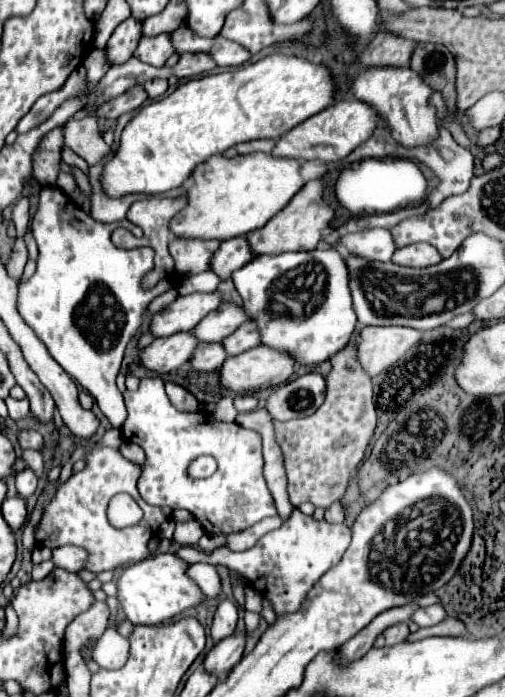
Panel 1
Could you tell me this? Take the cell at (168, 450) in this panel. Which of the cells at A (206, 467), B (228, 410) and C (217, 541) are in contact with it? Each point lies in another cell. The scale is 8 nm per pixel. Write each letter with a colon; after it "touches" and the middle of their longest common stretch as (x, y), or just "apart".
A: touches (196, 459)
B: touches (221, 420)
C: touches (215, 533)

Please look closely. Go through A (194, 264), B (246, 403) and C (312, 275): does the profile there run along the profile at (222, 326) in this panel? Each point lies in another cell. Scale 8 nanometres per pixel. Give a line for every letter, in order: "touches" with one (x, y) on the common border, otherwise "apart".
A: apart
B: apart
C: touches (246, 311)

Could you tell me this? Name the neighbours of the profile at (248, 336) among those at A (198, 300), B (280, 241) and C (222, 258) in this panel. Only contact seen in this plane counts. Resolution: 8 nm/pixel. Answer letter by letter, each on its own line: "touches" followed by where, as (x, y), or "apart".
A: apart
B: apart
C: apart

